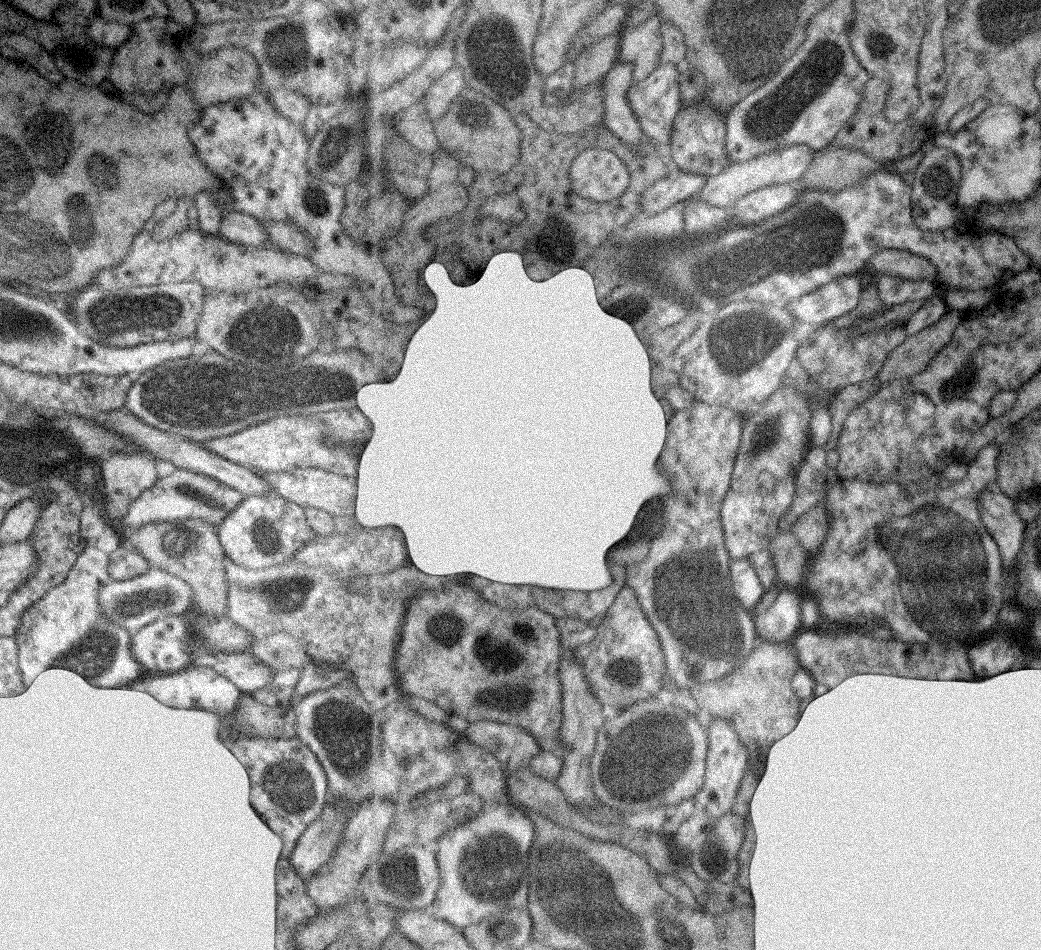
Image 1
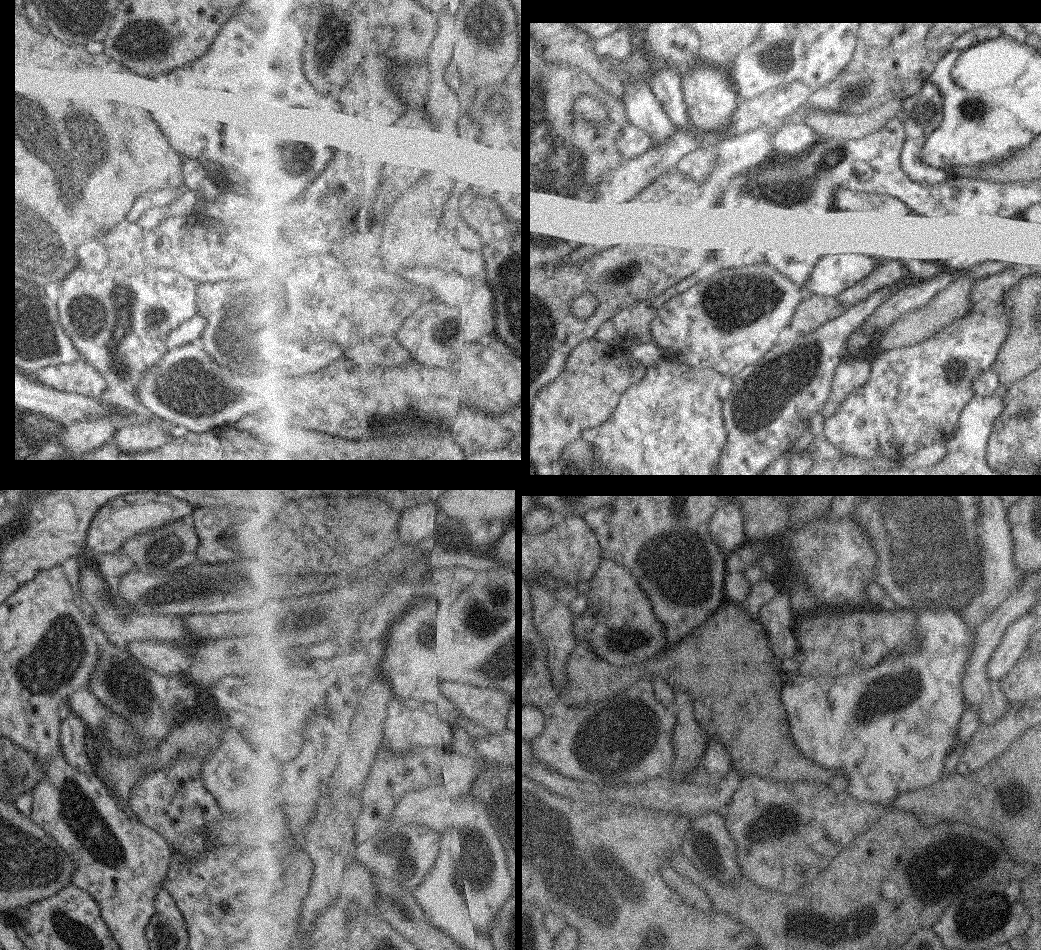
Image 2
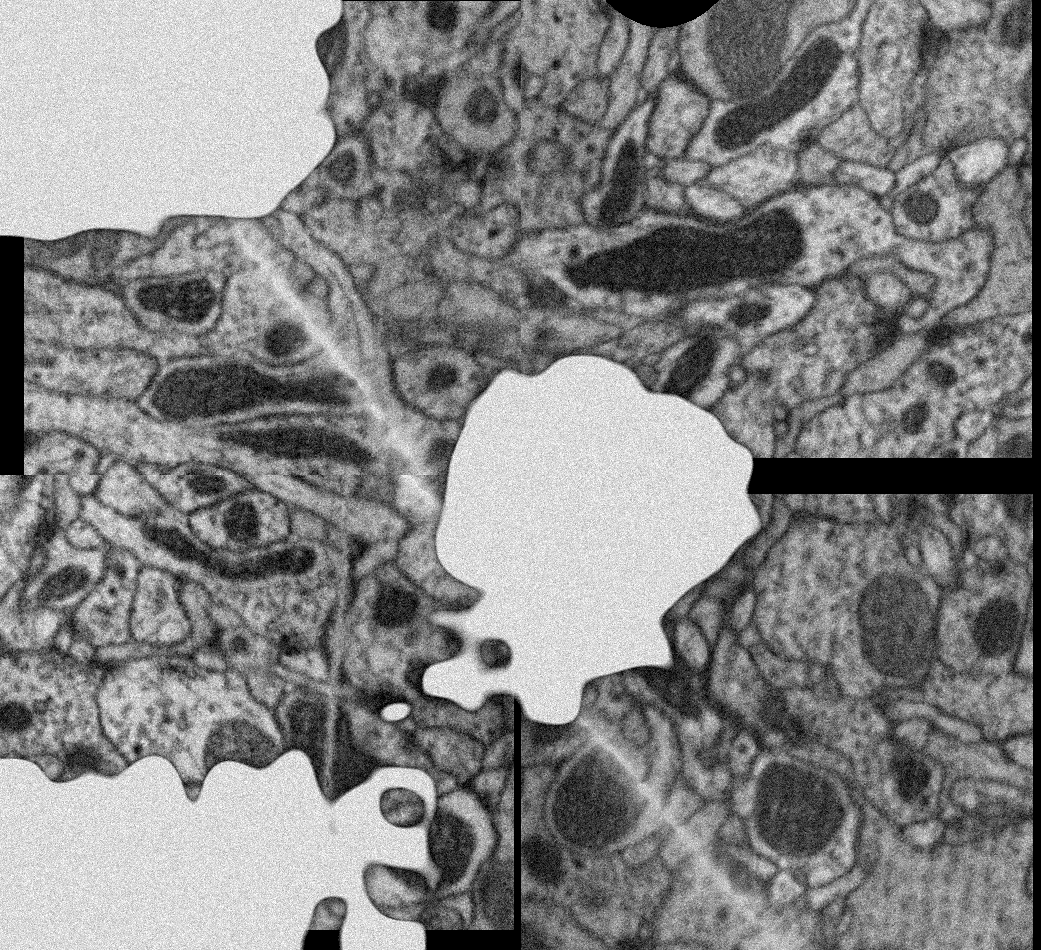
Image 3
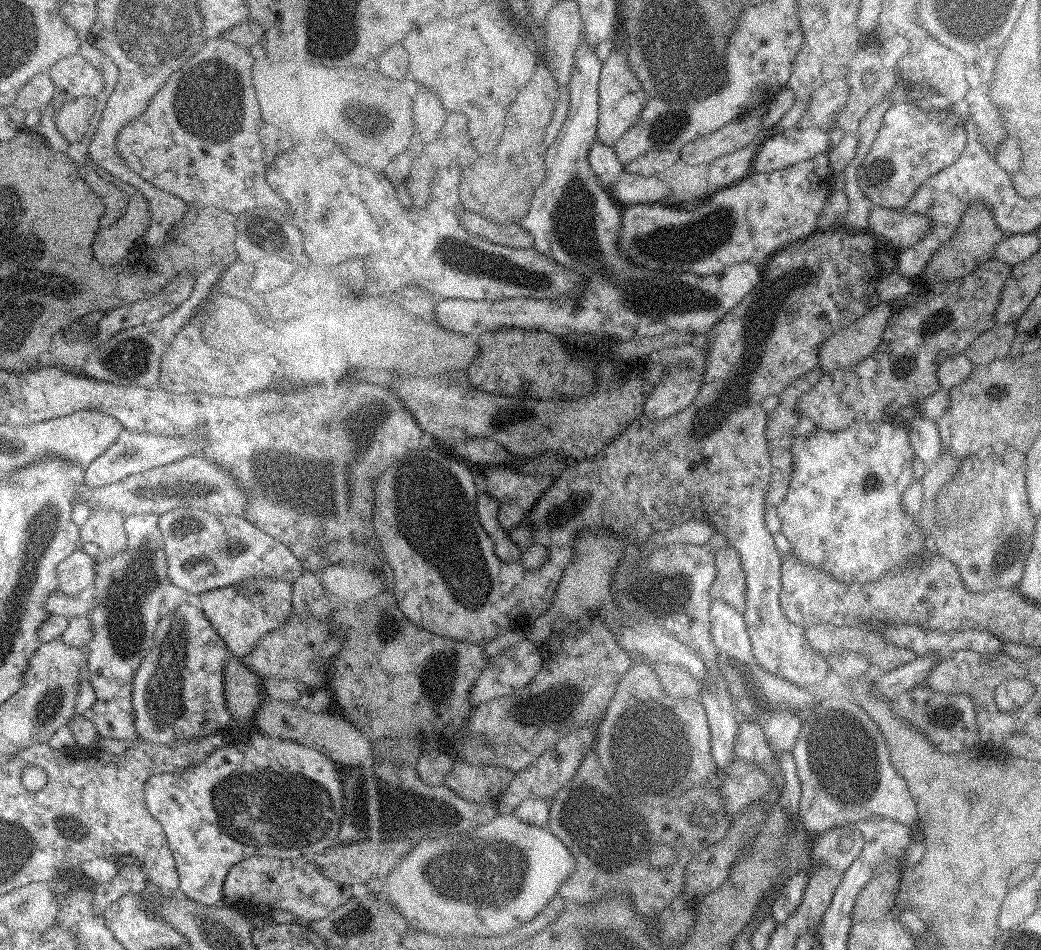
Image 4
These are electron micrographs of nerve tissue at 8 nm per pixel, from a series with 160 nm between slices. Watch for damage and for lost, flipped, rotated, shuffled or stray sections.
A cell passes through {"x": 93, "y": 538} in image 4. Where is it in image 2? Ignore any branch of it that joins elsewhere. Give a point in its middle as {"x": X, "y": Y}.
{"x": 170, "y": 549}

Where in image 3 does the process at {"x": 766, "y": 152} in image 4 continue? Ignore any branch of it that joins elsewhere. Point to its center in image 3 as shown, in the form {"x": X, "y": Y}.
{"x": 879, "y": 182}

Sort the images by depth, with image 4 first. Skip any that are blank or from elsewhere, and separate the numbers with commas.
4, 3, 1, 2

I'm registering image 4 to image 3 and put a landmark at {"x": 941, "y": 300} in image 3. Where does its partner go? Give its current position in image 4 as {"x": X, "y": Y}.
{"x": 912, "y": 253}

